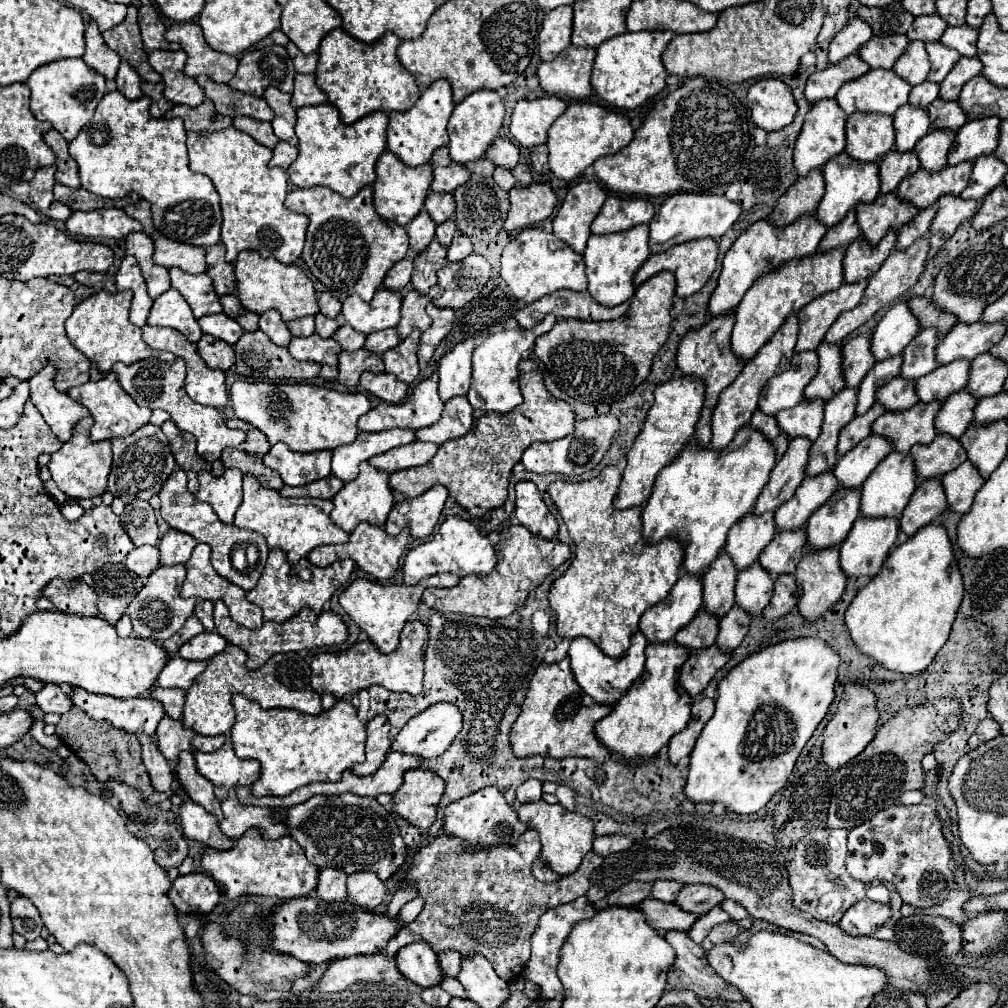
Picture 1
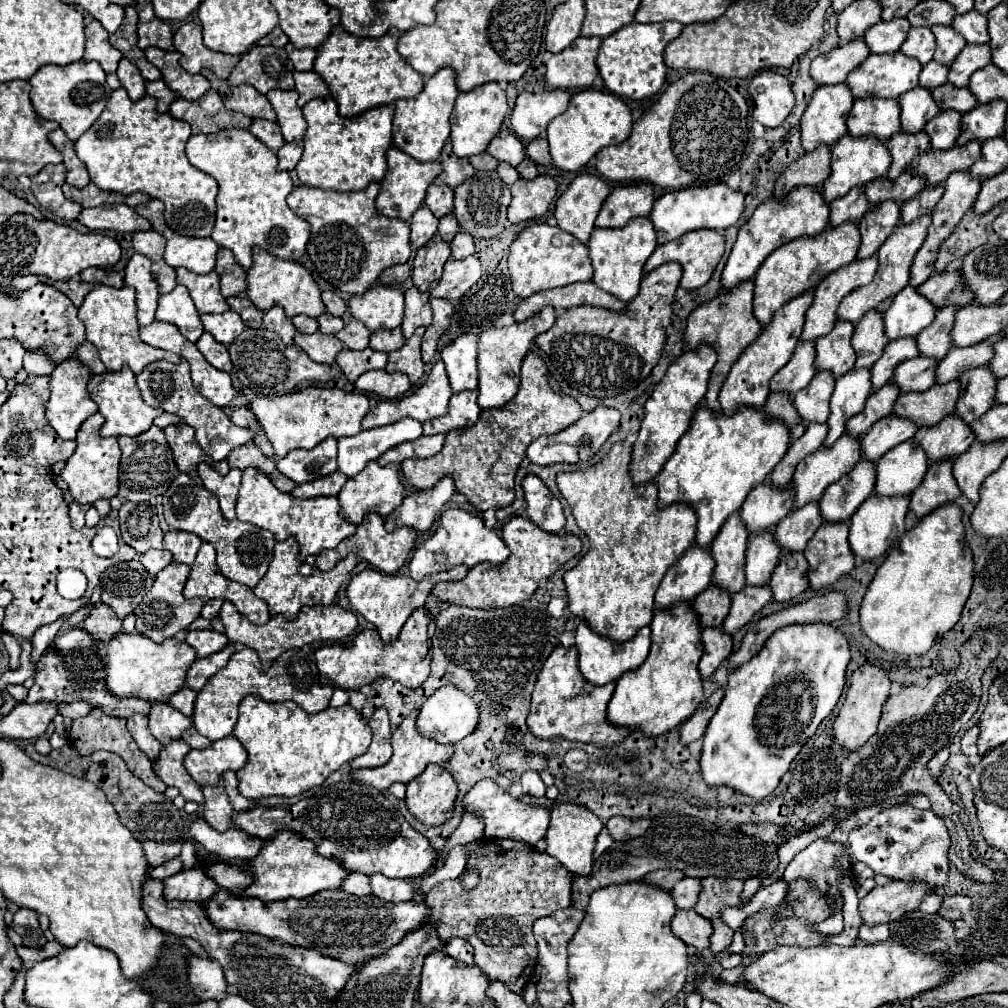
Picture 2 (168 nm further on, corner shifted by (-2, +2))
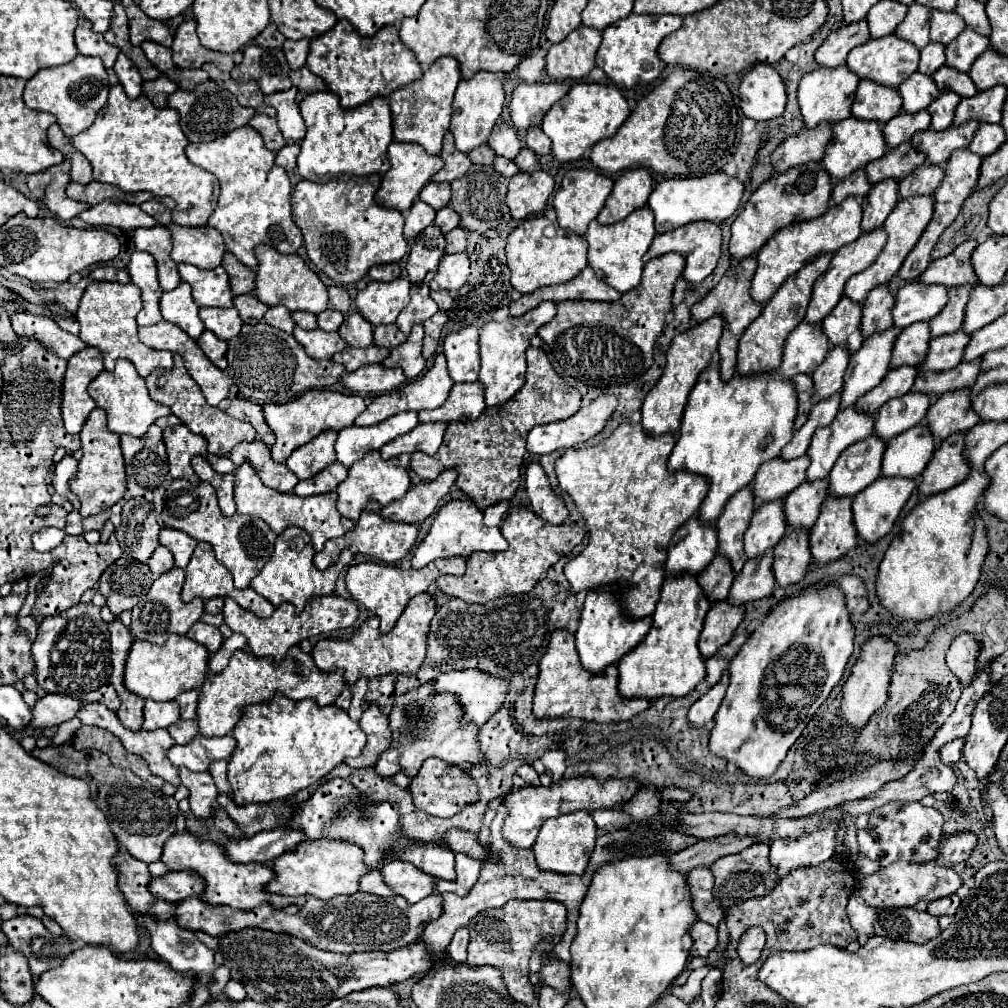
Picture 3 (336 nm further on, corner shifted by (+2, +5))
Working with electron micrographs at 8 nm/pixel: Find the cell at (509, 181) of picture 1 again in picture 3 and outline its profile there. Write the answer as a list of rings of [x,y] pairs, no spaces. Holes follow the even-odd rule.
[[[496,157],[496,161],[494,161],[494,169],[496,169],[496,173],[500,173],[500,175],[506,177],[506,179],[510,179],[512,175],[518,173],[516,163],[510,161],[510,159],[504,159],[504,157]]]

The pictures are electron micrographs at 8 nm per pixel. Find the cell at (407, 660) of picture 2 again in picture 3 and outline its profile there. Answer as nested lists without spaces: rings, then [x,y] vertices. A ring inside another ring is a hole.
[[[420,593],[410,599],[404,613],[390,633],[380,633],[378,619],[372,617],[360,625],[360,629],[352,635],[352,639],[336,641],[336,639],[320,639],[312,649],[314,663],[320,671],[332,673],[334,669],[344,669],[346,683],[356,683],[360,677],[378,677],[390,673],[414,675],[426,657],[426,635],[430,629],[430,621],[436,613],[436,603],[428,593]]]

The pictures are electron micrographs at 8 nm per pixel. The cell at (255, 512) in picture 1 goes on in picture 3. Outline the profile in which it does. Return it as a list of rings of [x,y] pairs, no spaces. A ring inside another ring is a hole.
[[[242,463],[236,469],[236,481],[234,481],[234,501],[236,501],[236,513],[258,517],[268,523],[268,527],[274,533],[282,533],[286,527],[294,525],[304,529],[312,537],[312,547],[318,553],[328,539],[338,539],[352,531],[354,521],[344,519],[336,509],[336,493],[324,493],[324,495],[312,495],[312,497],[298,497],[294,493],[278,493],[270,487],[266,487],[256,471],[250,467],[250,463]]]

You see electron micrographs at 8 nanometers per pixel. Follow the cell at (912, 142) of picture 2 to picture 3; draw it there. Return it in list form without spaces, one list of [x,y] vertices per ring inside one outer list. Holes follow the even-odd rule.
[[[920,111],[916,115],[896,115],[896,119],[890,119],[886,125],[884,125],[884,141],[890,149],[898,147],[900,143],[906,143],[912,139],[912,135],[916,131],[924,131],[928,129],[930,125],[930,115],[928,111]]]

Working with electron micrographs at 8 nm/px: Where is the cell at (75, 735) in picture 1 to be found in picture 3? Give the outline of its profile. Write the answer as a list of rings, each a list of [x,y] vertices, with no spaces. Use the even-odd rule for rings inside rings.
[[[82,725],[72,737],[72,745],[74,745],[76,751],[82,751],[82,749],[104,751],[116,767],[134,771],[140,779],[148,781],[150,785],[154,785],[158,789],[164,785],[164,779],[160,779],[160,777],[156,777],[148,771],[148,765],[146,765],[144,759],[140,759],[138,755],[128,753],[122,747],[120,739],[116,739],[116,735],[112,735],[106,729],[100,729],[100,727],[94,727],[94,725]]]

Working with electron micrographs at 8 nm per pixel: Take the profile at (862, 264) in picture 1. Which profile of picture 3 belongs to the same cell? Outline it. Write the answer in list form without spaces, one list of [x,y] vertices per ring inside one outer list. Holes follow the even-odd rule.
[[[894,179],[876,183],[876,187],[872,187],[872,191],[862,201],[862,211],[864,211],[862,231],[870,233],[882,227],[882,223],[896,207],[896,203],[898,203],[898,183]]]

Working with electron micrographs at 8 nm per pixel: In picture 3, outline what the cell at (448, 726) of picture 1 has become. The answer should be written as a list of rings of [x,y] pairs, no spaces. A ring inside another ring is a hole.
[[[468,669],[468,671],[450,671],[438,675],[434,681],[432,695],[454,693],[462,707],[460,725],[482,727],[488,721],[488,717],[500,707],[506,691],[508,683],[504,683],[500,677]]]

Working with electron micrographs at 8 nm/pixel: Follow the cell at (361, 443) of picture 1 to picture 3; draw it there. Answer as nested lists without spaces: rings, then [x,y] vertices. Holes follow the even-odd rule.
[[[406,411],[404,415],[394,415],[392,419],[386,419],[384,423],[372,427],[352,425],[338,433],[336,439],[338,463],[342,463],[344,467],[352,467],[366,453],[378,451],[382,445],[394,441],[396,437],[410,433],[416,425],[418,425],[418,415],[412,411]]]

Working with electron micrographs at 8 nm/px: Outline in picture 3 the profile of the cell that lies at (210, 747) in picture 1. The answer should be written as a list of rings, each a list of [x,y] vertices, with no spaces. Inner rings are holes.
[[[180,719],[180,721],[176,721],[174,725],[170,725],[168,731],[170,731],[170,735],[174,737],[174,741],[176,741],[178,745],[186,745],[186,743],[190,743],[190,741],[198,735],[198,723],[196,723],[194,719],[192,719],[192,721]]]

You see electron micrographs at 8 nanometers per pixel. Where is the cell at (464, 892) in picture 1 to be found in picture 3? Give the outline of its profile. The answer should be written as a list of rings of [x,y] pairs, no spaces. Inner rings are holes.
[[[508,901],[498,909],[486,909],[470,921],[468,965],[492,965],[502,971],[502,981],[508,993],[526,1005],[536,997],[536,987],[528,981],[528,961],[540,935],[552,935],[560,941],[566,931],[566,907],[558,901]]]

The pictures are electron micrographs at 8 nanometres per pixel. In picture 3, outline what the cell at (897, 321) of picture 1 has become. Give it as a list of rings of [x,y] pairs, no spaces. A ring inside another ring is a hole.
[[[918,281],[904,285],[896,293],[892,307],[894,327],[904,329],[916,321],[930,321],[948,301],[948,289],[940,285],[922,285]]]

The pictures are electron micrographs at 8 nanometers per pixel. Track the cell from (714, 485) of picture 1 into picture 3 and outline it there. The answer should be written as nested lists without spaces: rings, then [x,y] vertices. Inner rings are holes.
[[[712,365],[700,375],[686,403],[668,471],[690,471],[708,479],[708,495],[698,511],[702,523],[714,523],[726,501],[752,483],[760,465],[780,455],[794,435],[794,417],[796,391],[790,381],[780,379],[780,371],[756,377],[734,375],[728,383],[720,383],[716,365]]]

